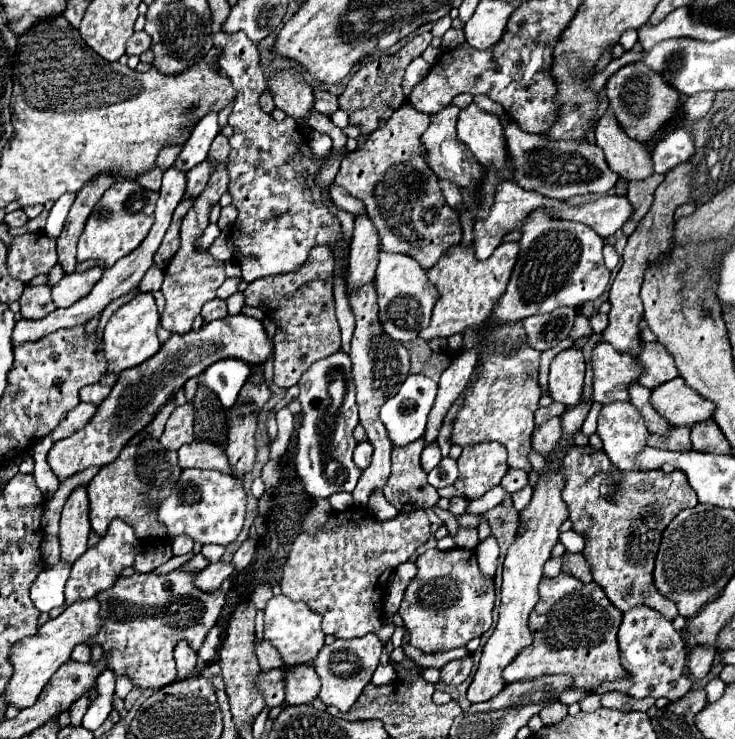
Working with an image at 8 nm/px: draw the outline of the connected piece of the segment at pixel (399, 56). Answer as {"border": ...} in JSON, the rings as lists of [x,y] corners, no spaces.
{"border":[[[423,32],[423,34],[415,36],[415,38],[411,38],[397,54],[381,56],[381,58],[377,58],[373,62],[367,62],[353,74],[353,78],[349,80],[345,92],[339,96],[339,108],[349,114],[349,124],[359,126],[363,136],[375,132],[379,128],[379,122],[389,120],[391,114],[397,108],[403,106],[405,96],[403,96],[401,82],[403,82],[405,68],[411,64],[413,58],[423,54],[423,50],[431,44],[431,40],[433,40],[433,34],[431,32]]]}

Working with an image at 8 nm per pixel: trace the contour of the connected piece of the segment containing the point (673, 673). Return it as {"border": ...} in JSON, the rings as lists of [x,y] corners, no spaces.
{"border":[[[631,608],[623,614],[623,622],[619,626],[619,650],[621,650],[621,662],[627,670],[627,680],[617,680],[615,684],[599,684],[595,690],[579,690],[573,688],[569,692],[561,694],[561,702],[565,706],[571,706],[579,700],[583,700],[587,694],[607,694],[607,692],[623,692],[631,698],[667,698],[671,702],[683,698],[691,688],[693,680],[685,674],[687,664],[687,648],[683,634],[673,628],[669,620],[665,620],[659,612],[651,608]]]}

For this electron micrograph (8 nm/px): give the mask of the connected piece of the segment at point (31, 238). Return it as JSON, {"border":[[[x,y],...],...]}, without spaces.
{"border":[[[27,232],[11,240],[7,270],[13,278],[27,284],[37,274],[47,274],[55,264],[55,240],[49,240],[43,232]]]}

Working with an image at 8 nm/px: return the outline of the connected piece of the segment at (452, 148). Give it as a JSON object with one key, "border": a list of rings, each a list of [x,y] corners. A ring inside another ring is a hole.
{"border":[[[453,104],[433,114],[429,128],[421,136],[421,144],[423,144],[423,152],[427,154],[427,164],[437,174],[437,178],[451,180],[459,188],[473,188],[485,176],[485,170],[477,160],[469,160],[469,150],[465,148],[465,144],[457,140],[457,132],[455,132],[457,116],[459,116],[459,108]]]}

